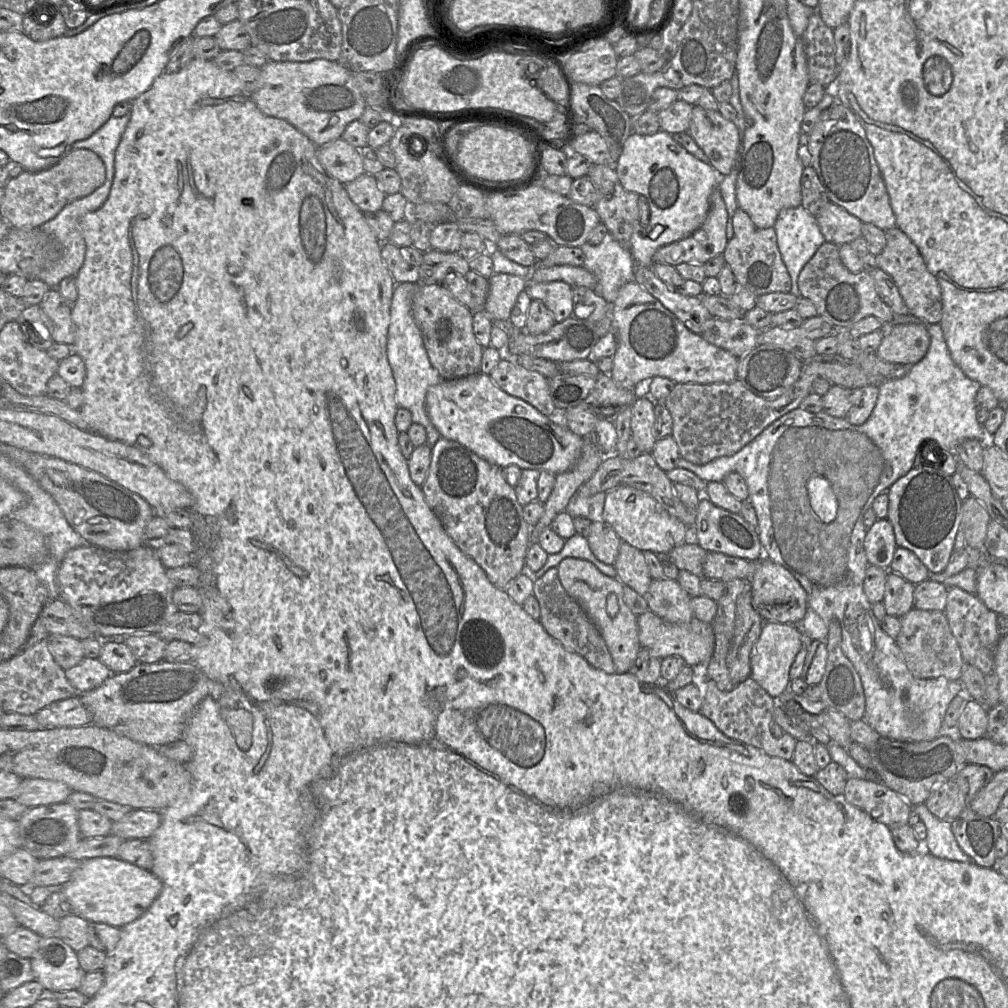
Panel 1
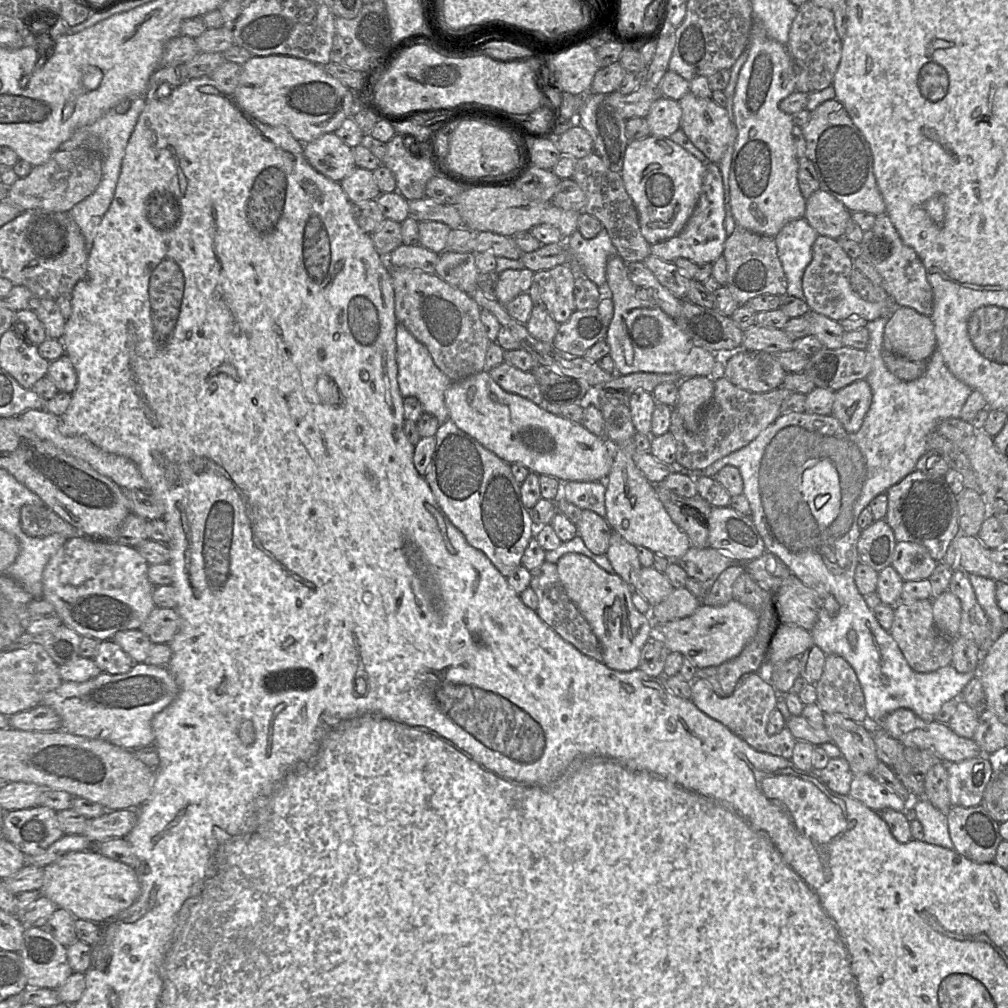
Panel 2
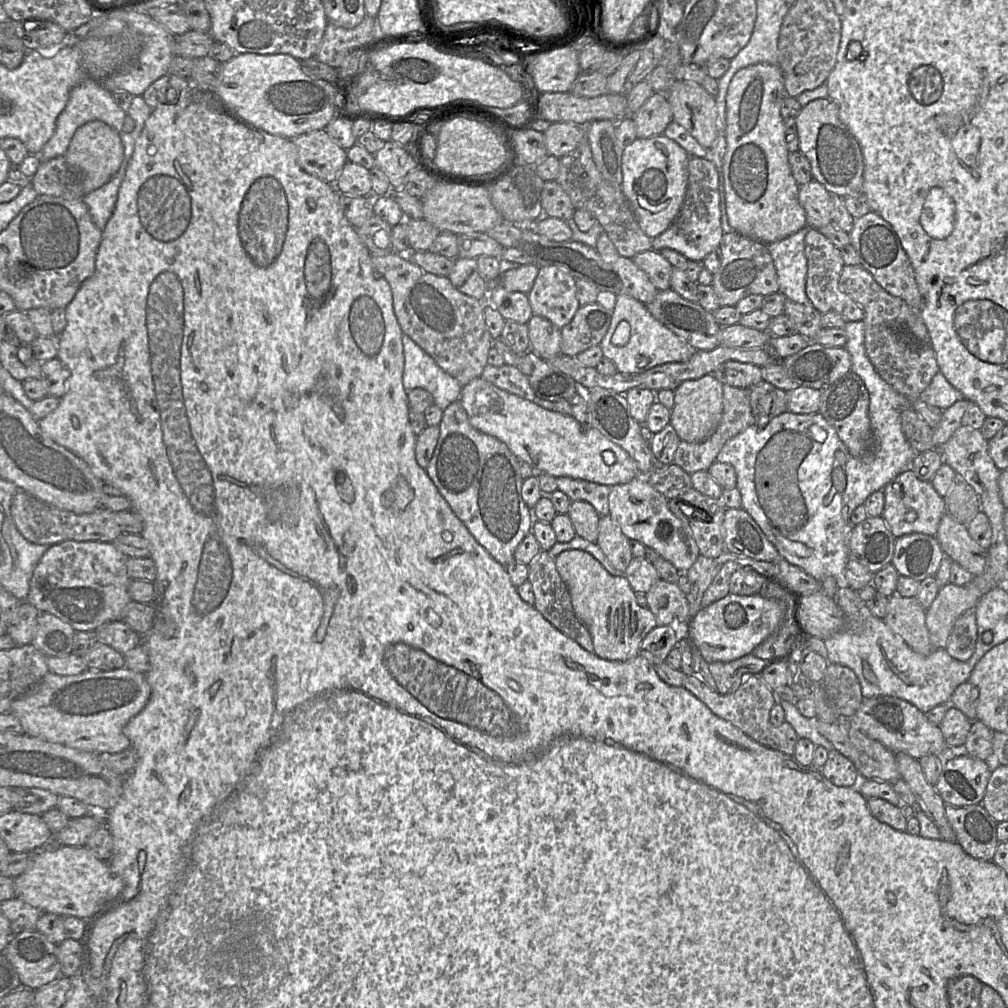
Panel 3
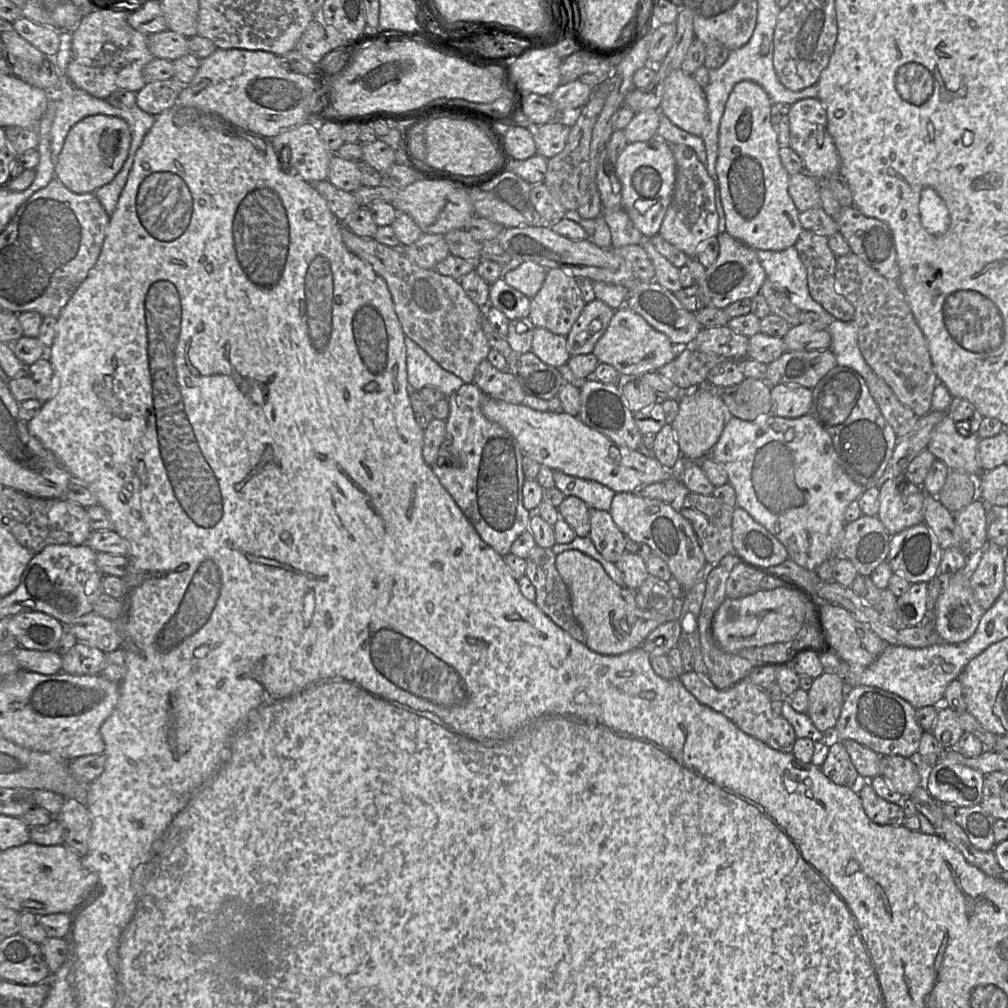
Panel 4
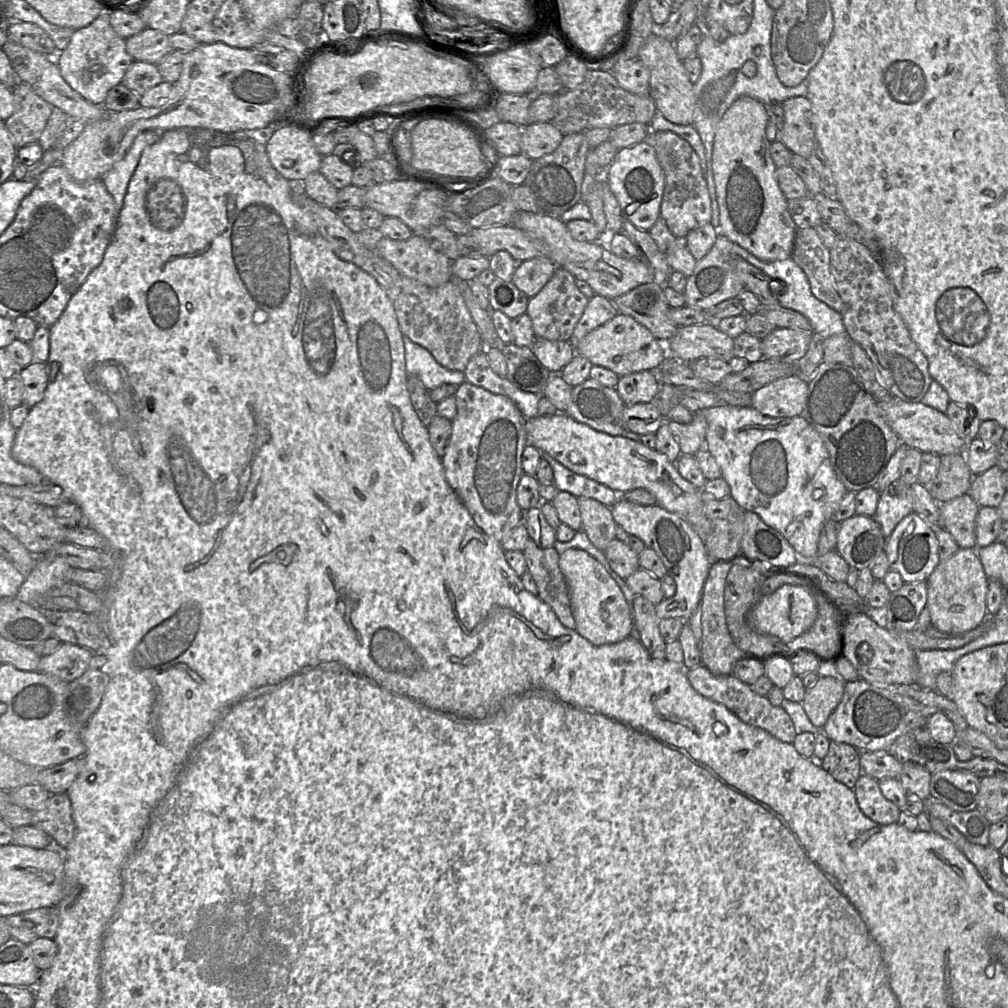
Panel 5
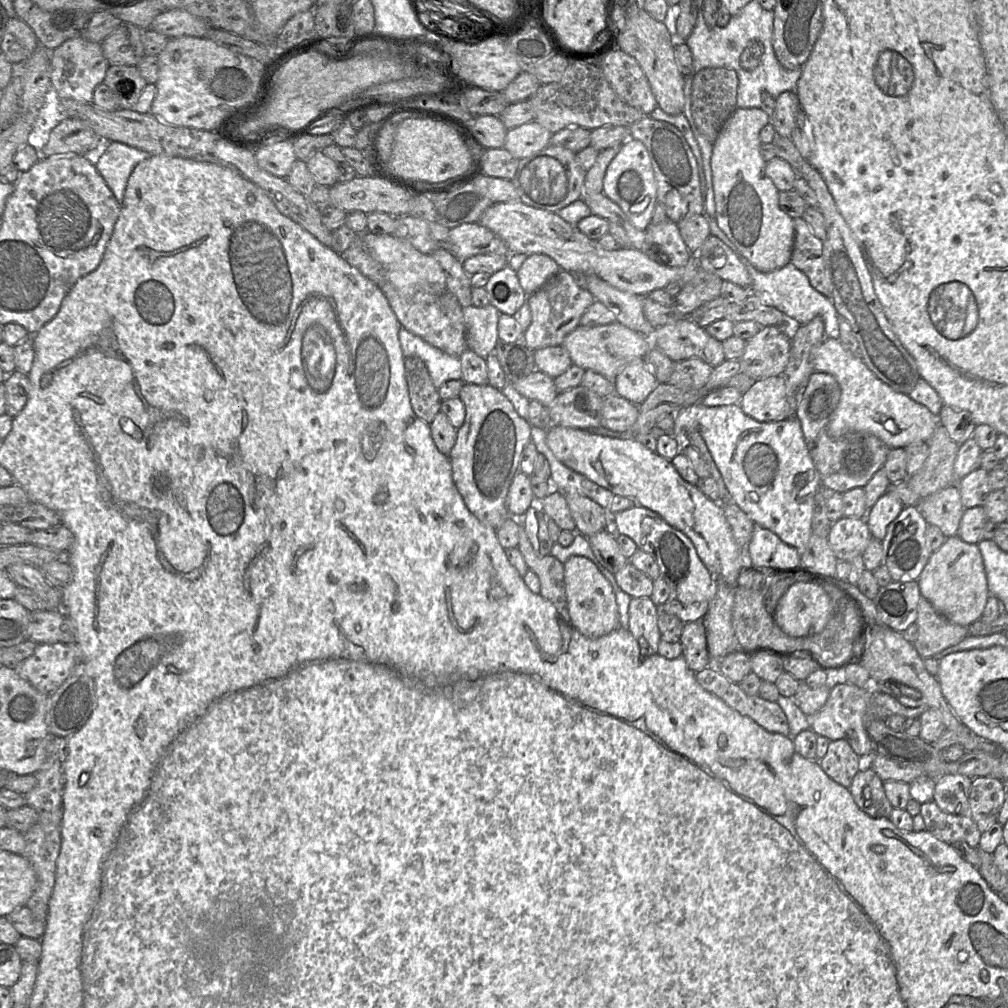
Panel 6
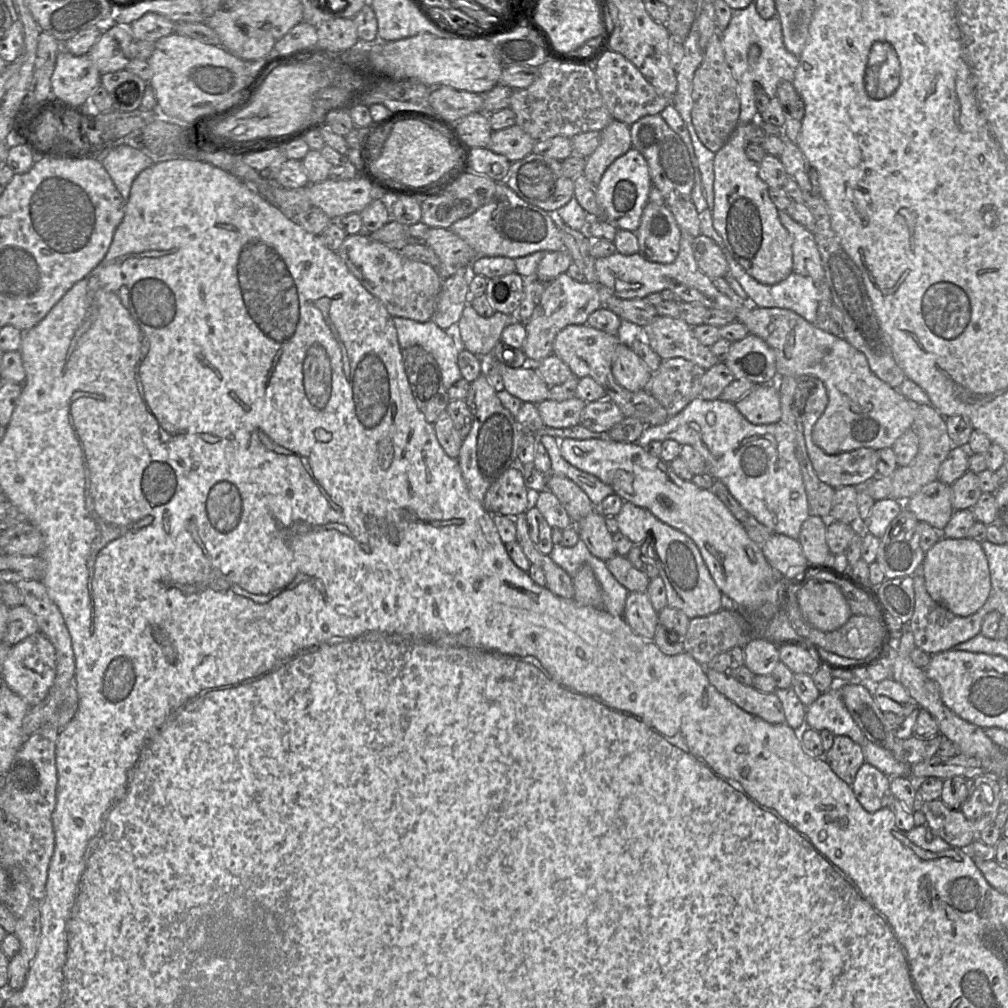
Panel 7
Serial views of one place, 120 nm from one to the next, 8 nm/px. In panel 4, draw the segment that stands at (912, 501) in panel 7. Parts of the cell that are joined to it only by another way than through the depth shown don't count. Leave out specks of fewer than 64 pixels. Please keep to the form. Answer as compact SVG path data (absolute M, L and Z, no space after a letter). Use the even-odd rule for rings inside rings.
M976 499L961 511L952 514L967 547L973 551L976 558L988 544L986 503L981 499Z

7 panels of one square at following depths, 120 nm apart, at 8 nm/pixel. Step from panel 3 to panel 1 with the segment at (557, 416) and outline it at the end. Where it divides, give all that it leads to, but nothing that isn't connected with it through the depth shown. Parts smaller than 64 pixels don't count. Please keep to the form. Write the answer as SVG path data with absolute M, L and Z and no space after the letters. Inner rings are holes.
M480 372L431 386L425 409L441 437L461 444L501 469L514 464L521 469L546 470L556 475L572 468L581 454L584 438L569 427L553 423L523 399L501 390L489 374Z

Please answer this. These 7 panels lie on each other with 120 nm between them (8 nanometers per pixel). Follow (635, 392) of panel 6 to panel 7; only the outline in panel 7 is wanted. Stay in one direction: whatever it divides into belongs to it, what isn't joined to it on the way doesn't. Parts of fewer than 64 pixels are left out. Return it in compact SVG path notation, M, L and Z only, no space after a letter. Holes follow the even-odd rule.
M627 339L617 345L612 358L612 374L621 387L631 392L644 390L651 373L648 366L628 346Z

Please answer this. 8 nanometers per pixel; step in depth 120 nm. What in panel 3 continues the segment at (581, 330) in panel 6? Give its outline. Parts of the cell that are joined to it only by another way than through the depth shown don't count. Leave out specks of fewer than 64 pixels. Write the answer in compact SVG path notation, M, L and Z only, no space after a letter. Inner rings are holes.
M627 295L617 296L610 326L599 345L603 356L611 360L622 374L641 374L670 362L684 363L697 351L655 319L644 303Z

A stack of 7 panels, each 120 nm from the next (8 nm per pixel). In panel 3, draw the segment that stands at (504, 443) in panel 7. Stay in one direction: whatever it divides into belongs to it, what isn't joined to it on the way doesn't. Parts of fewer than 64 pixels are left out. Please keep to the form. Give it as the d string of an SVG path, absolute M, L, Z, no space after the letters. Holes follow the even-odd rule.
M459 400L451 403L443 411L439 429L437 445L425 469L426 473L477 542L497 562L505 566L515 559L516 548L525 536L532 532L532 524L535 521L533 509L530 509L522 498L523 478L519 466L521 459L516 457L507 445L500 440L473 428Z

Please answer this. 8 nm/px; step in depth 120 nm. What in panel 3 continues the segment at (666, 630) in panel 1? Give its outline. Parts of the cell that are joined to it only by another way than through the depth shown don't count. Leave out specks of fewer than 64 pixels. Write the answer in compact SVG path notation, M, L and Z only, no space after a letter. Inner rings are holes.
M729 593L724 598L700 609L682 630L692 646L697 648L707 663L731 662L745 655L751 654L754 648L767 637L778 630L782 623L783 611L778 601L767 599L759 594L740 596Z

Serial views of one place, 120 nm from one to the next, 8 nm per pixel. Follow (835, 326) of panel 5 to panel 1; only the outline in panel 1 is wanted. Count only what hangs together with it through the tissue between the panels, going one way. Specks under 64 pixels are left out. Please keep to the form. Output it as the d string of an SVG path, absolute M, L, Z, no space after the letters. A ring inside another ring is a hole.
M802 205L781 211L773 227L778 249L791 277L790 293L799 297L801 296L798 288L799 274L826 240L816 217Z

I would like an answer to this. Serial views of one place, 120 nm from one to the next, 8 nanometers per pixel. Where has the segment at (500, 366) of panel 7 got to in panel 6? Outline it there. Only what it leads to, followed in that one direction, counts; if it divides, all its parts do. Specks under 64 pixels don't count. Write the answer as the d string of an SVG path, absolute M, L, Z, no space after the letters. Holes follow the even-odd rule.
M535 370L528 376L512 383L512 386L527 399L537 400L548 407L558 396L554 378Z

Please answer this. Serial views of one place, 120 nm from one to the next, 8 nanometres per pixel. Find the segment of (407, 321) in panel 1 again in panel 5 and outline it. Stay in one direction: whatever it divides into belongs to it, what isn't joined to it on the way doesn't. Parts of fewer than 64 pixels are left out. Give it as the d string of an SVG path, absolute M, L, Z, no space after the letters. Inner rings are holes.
M403 335L403 342L408 376L416 376L428 391L443 384L459 386L466 381L462 371L441 366L426 348L415 344L407 336Z

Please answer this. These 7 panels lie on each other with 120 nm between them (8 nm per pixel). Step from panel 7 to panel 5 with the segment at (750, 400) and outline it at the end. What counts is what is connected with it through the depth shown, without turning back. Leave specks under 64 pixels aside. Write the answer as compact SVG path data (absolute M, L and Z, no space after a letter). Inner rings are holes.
M798 376L777 379L752 394L751 407L771 418L801 416L808 394L808 384Z

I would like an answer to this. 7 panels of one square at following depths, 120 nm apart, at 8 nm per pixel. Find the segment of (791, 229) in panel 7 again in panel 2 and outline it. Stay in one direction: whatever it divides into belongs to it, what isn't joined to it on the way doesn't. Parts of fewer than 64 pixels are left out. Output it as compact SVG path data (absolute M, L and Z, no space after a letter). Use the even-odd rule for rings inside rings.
M818 234L812 246L812 260L802 277L803 293L810 310L835 321L850 316L860 316L867 321L874 321L884 315L882 304L864 300L852 289L850 274L854 269L853 260L836 239Z

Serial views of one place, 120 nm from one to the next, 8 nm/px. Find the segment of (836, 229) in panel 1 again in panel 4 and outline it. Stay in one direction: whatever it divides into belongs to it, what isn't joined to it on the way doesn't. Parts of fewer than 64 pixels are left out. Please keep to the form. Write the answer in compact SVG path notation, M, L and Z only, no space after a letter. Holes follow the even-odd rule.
M807 172L790 175L788 189L799 212L822 207L818 179Z

